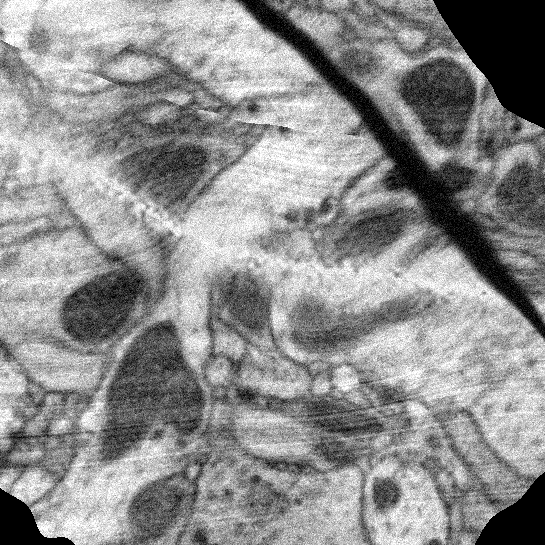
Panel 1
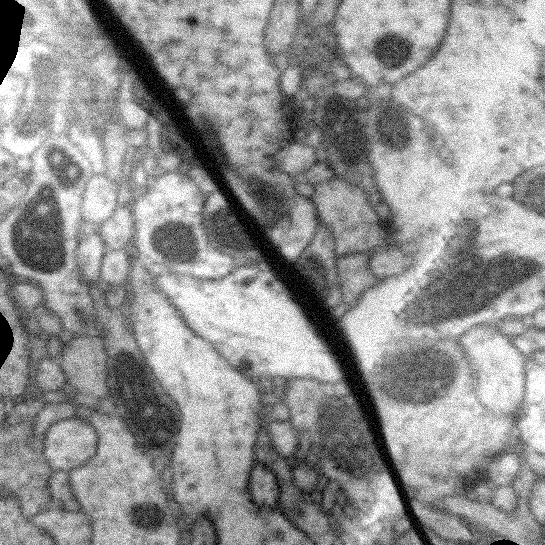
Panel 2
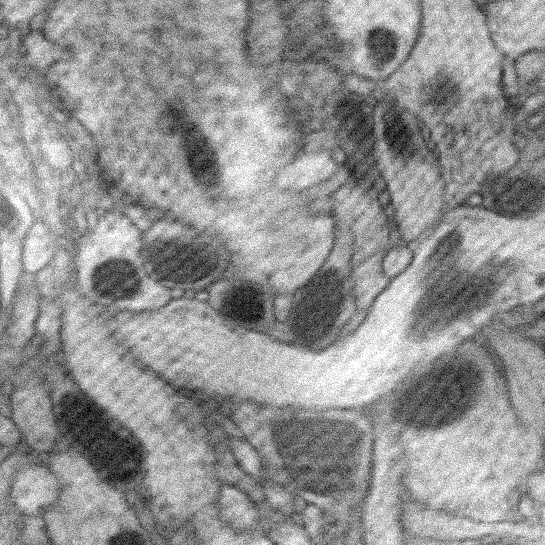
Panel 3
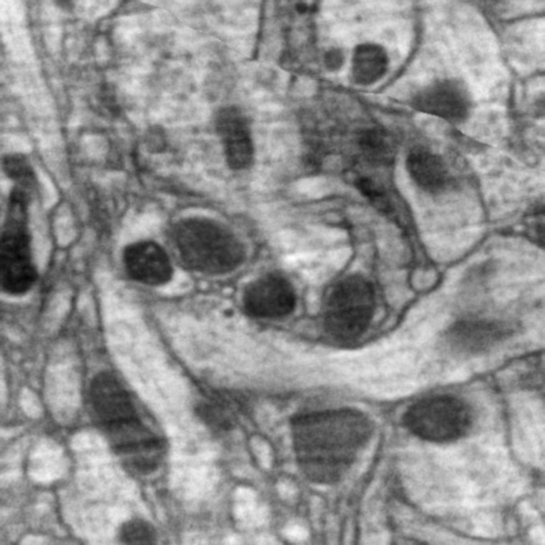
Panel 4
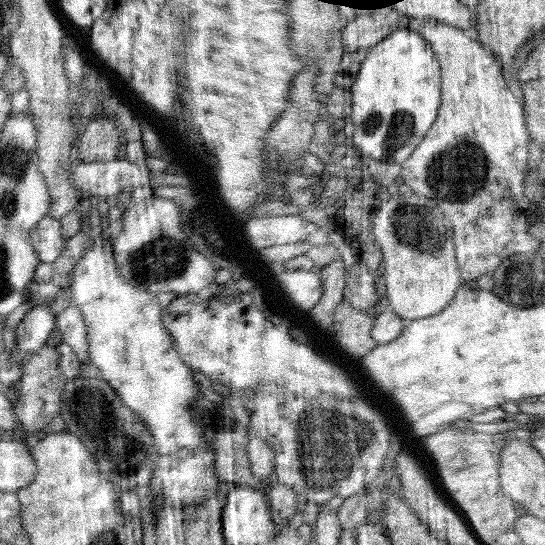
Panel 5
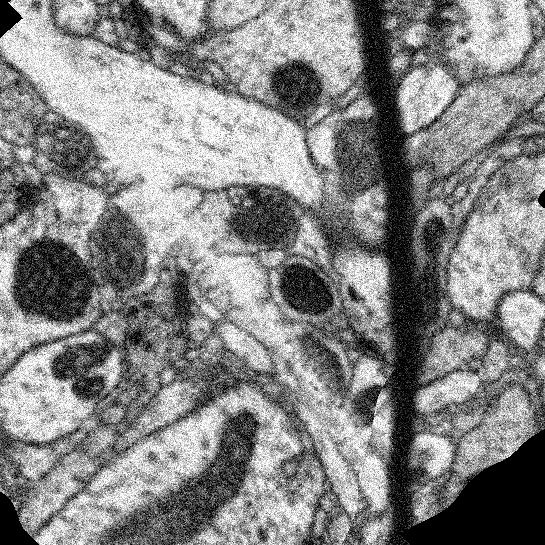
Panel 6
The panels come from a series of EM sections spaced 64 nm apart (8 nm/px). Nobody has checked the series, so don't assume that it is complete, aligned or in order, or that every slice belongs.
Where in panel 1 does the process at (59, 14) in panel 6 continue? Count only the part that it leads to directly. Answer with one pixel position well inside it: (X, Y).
(25, 490)

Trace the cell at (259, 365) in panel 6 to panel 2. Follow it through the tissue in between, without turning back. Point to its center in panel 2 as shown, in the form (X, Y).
(297, 158)

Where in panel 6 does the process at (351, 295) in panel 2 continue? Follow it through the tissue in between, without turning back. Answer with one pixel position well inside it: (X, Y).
(211, 217)

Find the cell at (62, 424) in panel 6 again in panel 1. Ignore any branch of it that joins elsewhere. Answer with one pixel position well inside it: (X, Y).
(404, 518)

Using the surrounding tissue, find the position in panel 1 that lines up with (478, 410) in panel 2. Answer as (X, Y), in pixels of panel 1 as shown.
(29, 326)

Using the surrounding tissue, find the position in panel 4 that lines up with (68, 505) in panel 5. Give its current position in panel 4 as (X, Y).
(102, 496)

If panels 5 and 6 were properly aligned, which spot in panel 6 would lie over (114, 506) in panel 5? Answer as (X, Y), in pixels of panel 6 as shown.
(470, 205)

